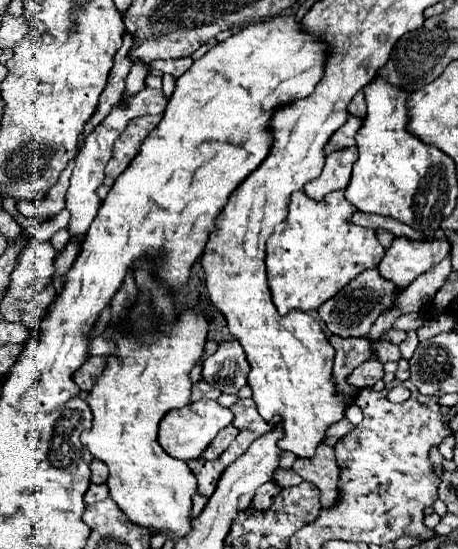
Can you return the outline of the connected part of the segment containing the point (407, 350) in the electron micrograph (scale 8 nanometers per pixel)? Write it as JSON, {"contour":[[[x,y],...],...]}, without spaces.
{"contour":[[[415,330],[407,332],[407,338],[399,345],[401,358],[409,360],[417,348],[419,340]]]}

